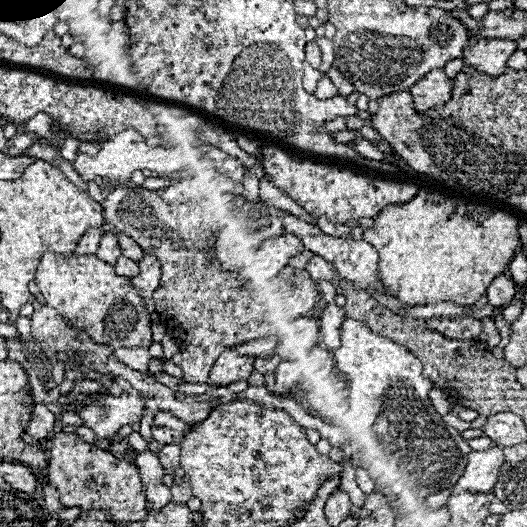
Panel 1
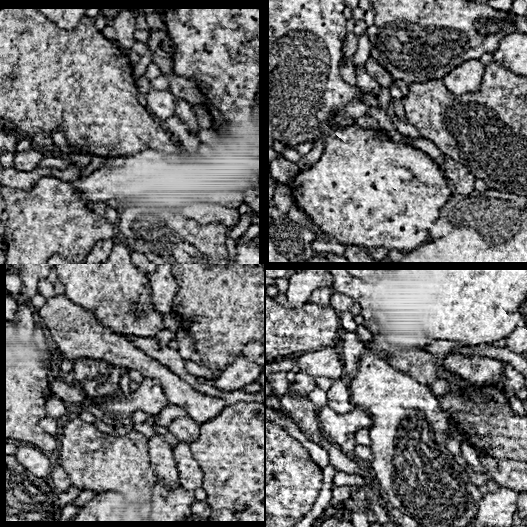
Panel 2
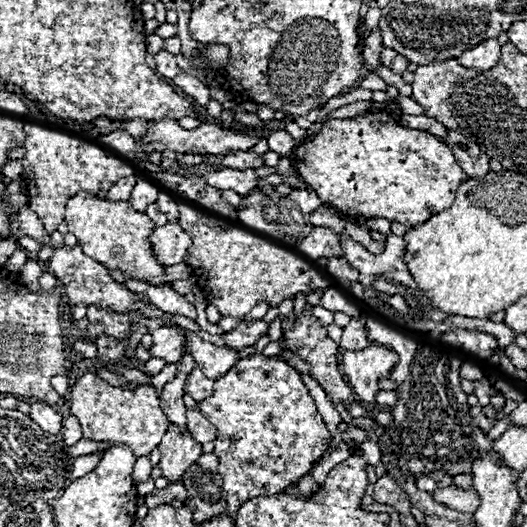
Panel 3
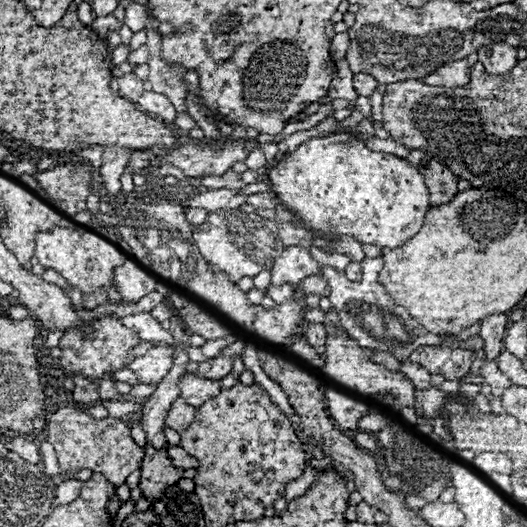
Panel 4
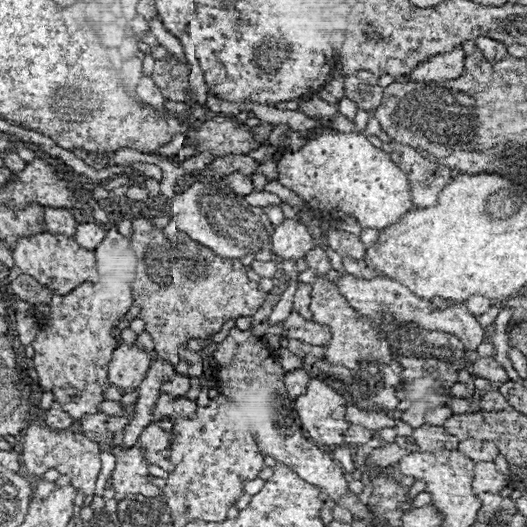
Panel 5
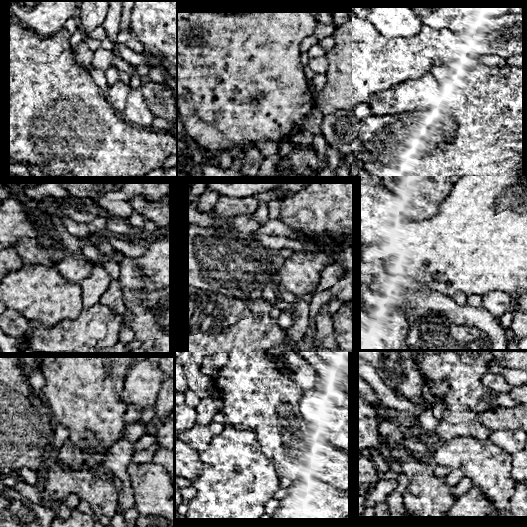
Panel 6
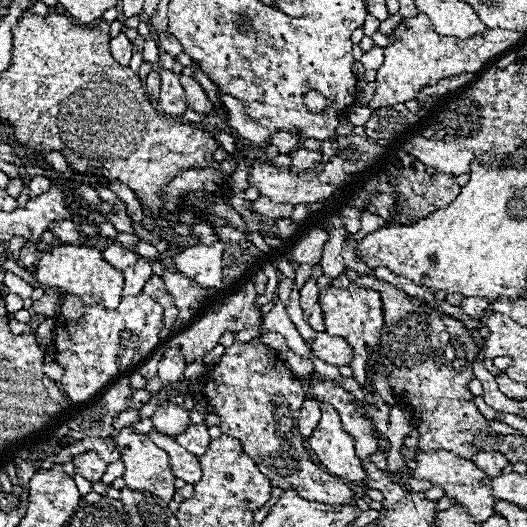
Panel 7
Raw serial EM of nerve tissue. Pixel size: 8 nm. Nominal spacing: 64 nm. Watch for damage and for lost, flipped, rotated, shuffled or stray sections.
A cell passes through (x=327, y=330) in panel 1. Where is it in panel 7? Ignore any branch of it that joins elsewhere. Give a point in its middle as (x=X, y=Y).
(x=309, y=295)

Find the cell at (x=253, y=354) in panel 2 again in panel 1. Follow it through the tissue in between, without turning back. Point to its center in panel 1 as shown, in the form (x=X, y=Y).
(x=260, y=348)

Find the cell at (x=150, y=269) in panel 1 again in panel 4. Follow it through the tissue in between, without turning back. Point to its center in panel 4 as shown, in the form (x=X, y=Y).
(x=136, y=279)

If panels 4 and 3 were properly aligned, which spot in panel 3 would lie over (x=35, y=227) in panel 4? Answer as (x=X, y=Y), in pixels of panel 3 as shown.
(x=63, y=196)

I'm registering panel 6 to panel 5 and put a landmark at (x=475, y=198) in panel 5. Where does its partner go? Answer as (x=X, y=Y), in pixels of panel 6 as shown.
(x=477, y=201)

